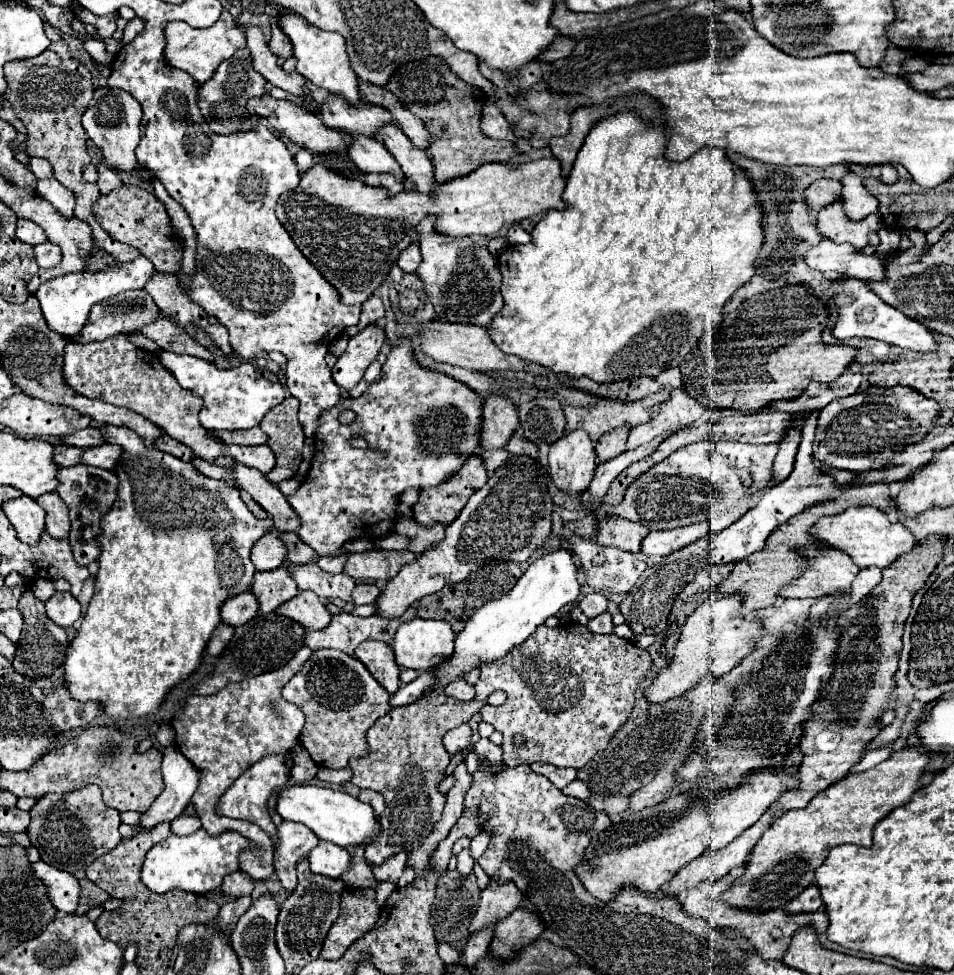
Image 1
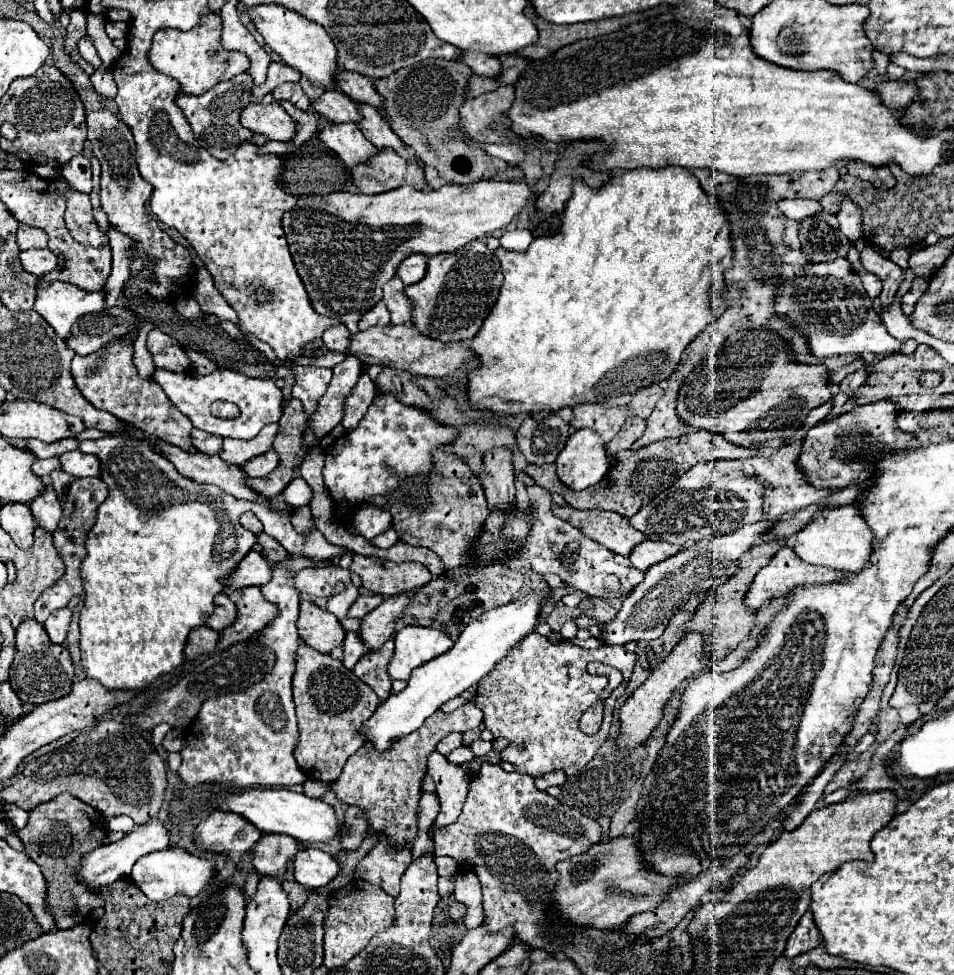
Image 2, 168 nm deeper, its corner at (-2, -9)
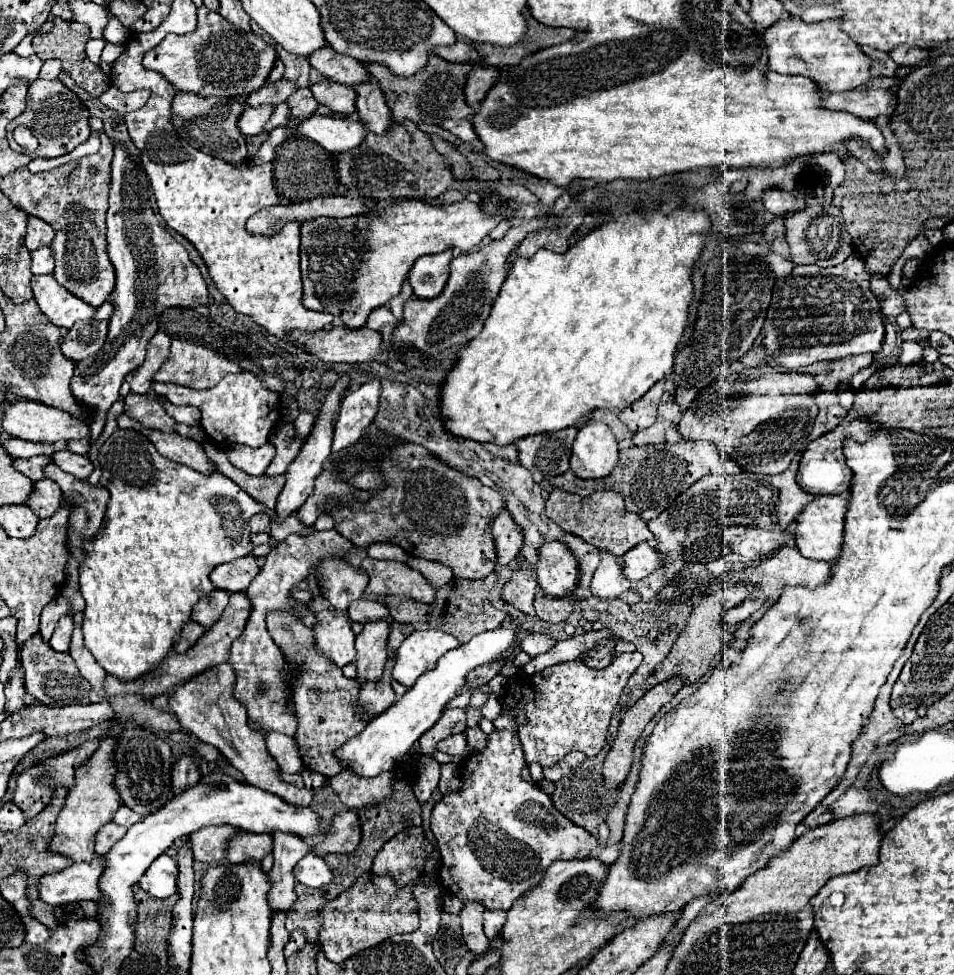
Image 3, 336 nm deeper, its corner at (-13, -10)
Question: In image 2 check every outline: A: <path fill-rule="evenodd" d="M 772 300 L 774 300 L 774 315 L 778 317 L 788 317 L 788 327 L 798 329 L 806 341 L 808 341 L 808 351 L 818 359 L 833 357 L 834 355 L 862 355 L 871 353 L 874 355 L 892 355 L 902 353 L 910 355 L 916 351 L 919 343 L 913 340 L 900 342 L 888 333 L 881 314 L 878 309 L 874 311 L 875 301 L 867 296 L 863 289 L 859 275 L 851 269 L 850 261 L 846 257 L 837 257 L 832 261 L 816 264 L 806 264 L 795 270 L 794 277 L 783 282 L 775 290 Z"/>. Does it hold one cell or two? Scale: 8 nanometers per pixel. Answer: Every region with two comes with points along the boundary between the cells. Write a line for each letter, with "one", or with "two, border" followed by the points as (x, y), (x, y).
A: one

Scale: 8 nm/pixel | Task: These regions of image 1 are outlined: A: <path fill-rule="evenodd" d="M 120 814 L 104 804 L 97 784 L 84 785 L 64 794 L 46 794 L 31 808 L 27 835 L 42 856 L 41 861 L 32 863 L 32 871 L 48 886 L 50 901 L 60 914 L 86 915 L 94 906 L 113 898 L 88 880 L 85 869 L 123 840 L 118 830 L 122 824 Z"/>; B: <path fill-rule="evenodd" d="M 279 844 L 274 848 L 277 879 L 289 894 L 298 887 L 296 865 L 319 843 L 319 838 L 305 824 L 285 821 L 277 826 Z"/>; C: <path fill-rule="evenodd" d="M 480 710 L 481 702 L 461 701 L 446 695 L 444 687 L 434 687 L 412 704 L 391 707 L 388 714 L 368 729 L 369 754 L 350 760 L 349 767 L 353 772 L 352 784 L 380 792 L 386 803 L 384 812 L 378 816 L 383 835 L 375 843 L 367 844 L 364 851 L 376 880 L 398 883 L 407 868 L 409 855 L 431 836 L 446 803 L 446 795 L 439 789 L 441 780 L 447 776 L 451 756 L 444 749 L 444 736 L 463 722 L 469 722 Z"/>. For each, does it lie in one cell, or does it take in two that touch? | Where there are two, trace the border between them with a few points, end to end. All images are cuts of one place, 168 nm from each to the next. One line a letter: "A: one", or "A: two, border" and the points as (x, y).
A: two, border (41, 861), (68, 871), (77, 879), (79, 883), (79, 899), (75, 912)
B: one
C: two, border (408, 855), (402, 851), (386, 859), (380, 865), (372, 867)

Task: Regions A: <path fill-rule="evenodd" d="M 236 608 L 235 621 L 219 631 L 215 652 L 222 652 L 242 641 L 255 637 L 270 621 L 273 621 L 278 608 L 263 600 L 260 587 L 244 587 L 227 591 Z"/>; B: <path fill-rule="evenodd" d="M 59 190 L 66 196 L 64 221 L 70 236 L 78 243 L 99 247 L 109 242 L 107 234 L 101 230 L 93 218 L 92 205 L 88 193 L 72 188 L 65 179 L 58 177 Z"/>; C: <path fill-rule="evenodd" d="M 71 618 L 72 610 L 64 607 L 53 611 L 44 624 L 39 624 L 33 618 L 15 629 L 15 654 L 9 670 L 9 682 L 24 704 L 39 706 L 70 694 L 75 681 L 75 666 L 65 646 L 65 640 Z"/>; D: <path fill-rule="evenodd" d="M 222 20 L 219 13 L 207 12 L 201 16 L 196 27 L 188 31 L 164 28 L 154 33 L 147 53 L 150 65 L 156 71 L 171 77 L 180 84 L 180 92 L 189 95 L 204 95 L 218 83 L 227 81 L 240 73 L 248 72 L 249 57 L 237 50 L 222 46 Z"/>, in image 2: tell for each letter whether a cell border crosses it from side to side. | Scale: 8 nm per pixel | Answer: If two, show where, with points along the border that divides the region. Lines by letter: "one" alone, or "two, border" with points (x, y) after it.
A: one
B: one
C: two, border (44, 624), (43, 628), (46, 635), (53, 642), (64, 644)
D: one

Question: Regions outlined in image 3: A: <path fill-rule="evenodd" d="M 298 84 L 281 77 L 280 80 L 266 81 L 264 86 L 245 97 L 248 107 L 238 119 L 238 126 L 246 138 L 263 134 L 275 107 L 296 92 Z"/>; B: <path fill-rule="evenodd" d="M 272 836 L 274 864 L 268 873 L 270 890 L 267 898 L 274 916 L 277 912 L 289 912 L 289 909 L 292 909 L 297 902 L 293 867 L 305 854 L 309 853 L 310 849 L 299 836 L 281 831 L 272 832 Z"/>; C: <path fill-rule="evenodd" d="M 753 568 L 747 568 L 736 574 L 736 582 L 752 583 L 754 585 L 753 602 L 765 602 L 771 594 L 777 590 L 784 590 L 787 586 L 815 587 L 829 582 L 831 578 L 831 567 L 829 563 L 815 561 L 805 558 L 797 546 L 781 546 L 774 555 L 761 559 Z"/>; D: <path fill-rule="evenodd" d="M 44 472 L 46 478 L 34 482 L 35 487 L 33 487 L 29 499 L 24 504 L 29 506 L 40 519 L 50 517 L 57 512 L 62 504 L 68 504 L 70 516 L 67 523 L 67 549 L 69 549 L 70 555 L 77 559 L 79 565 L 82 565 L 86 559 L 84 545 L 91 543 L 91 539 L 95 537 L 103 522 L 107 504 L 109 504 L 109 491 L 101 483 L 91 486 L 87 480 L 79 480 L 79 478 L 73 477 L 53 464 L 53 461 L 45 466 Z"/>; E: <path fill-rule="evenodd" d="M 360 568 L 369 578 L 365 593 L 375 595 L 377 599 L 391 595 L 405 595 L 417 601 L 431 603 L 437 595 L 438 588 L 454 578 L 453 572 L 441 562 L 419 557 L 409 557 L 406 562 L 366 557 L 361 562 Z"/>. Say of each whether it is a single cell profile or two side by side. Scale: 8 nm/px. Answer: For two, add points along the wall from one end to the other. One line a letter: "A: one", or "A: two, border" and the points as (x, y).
A: two, border (248, 107), (262, 103), (268, 103), (274, 107)
B: one
C: one
D: two, border (46, 478), (49, 477), (59, 486), (64, 502)
E: two, border (406, 562), (418, 570), (437, 589)

